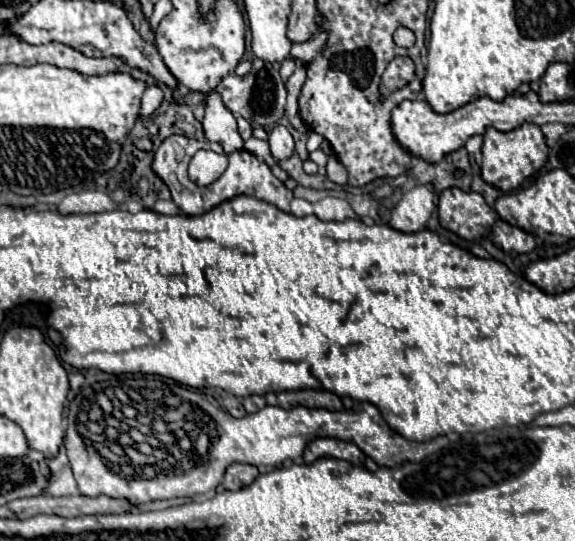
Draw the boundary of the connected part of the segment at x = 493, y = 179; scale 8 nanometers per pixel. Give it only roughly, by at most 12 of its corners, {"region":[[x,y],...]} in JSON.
{"region":[[538,125],[488,129],[482,179],[516,189],[548,159]]}

